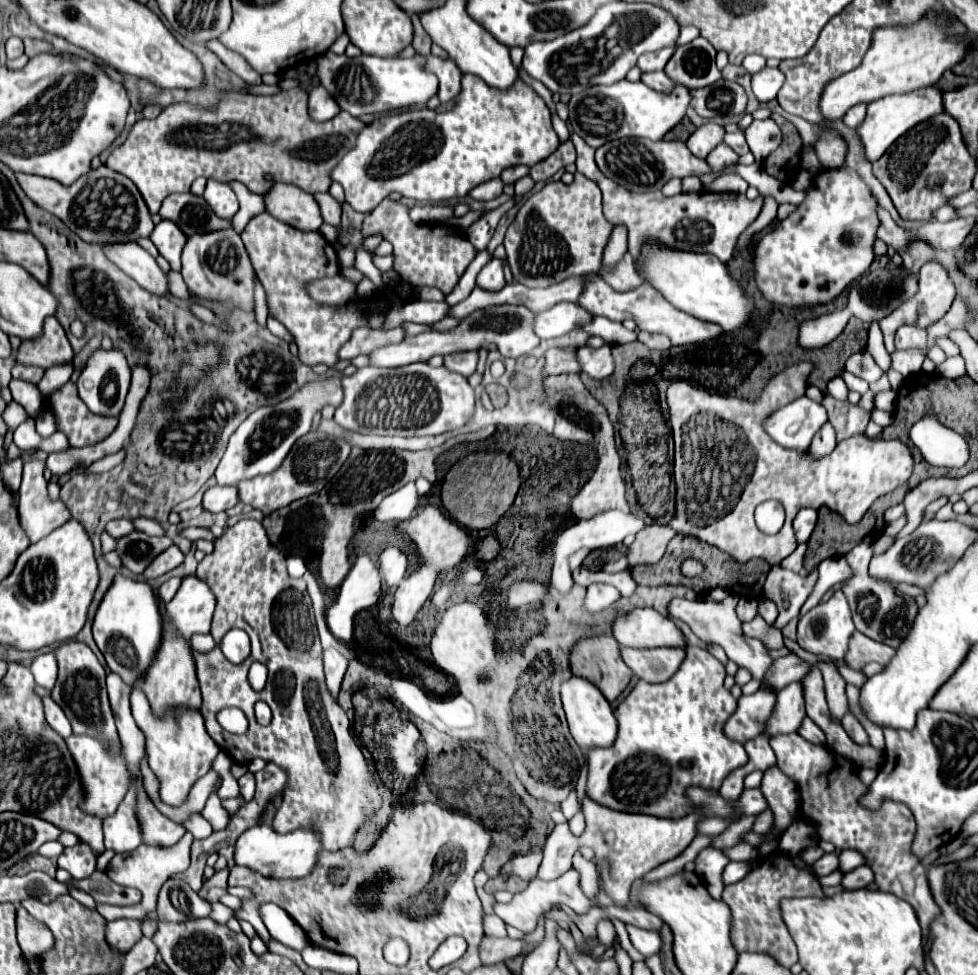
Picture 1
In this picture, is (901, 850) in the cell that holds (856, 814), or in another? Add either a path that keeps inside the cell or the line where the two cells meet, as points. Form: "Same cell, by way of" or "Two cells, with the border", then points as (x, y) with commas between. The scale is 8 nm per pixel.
Same cell, by way of (881, 834)

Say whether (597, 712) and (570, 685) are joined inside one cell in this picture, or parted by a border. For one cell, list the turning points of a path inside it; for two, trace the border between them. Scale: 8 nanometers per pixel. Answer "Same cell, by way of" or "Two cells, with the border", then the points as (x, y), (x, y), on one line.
Same cell, by way of (580, 700)

